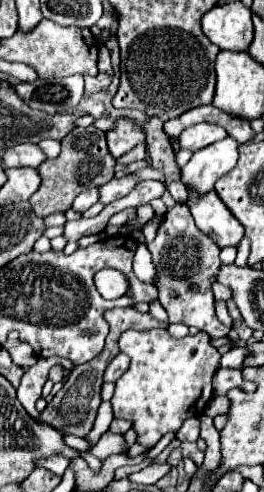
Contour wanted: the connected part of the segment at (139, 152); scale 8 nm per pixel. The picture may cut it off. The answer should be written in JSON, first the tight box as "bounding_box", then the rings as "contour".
{"bounding_box":[116,143,147,165],"contour":[[[139,143],[131,153],[129,153],[129,156],[122,156],[119,159],[116,159],[116,162],[118,164],[122,165],[128,165],[135,161],[144,160],[147,159],[147,153],[145,153],[145,143]]]}

